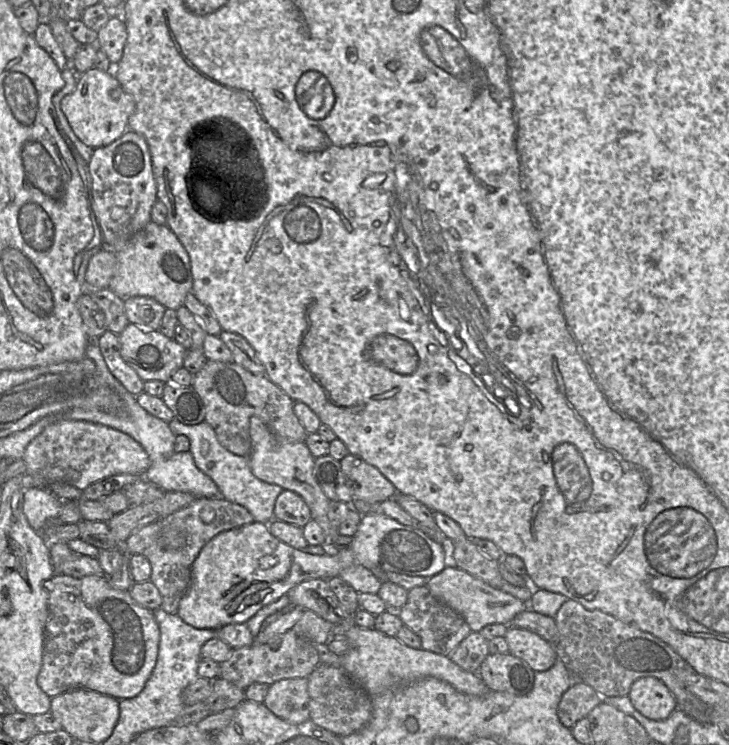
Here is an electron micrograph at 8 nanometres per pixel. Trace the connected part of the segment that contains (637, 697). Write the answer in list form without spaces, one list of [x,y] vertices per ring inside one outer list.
[[[654,677],[635,680],[628,697],[633,707],[651,720],[665,720],[677,709],[674,695],[661,680]]]

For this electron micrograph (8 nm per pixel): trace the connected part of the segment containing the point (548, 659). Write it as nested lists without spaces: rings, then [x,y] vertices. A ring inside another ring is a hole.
[[[508,626],[504,638],[509,653],[526,662],[535,672],[547,671],[557,660],[555,645],[532,631]]]

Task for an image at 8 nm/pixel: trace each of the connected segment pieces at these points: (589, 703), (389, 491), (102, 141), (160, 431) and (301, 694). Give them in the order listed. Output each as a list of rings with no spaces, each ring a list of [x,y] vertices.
[[[575,681],[561,697],[557,708],[558,718],[565,727],[571,729],[577,721],[587,717],[602,700],[603,697],[591,686]]]
[[[348,453],[340,464],[353,489],[354,500],[377,503],[397,495],[394,485],[379,469],[359,456]]]
[[[95,67],[78,74],[74,91],[61,101],[61,108],[76,136],[92,149],[106,146],[128,129],[128,119],[135,110],[134,98],[126,93],[112,72]]]
[[[97,340],[89,342],[86,348],[86,357],[95,364],[96,371],[106,384],[121,398],[121,410],[116,415],[113,415],[98,409],[73,408],[66,412],[56,412],[49,416],[55,416],[59,420],[87,421],[101,424],[128,434],[144,448],[150,459],[149,468],[141,476],[164,491],[188,492],[196,498],[220,496],[214,481],[197,468],[189,450],[184,452],[174,451],[176,436],[170,430],[168,423],[142,408],[136,401],[136,397],[129,393],[112,375],[97,344]]]
[[[307,677],[273,683],[263,703],[274,715],[288,723],[299,724],[310,719]]]

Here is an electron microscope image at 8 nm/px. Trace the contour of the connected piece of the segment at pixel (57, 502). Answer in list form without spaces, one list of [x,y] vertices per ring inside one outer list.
[[[30,487],[25,490],[23,512],[29,525],[37,532],[43,530],[46,521],[59,517],[63,501],[46,487]]]

